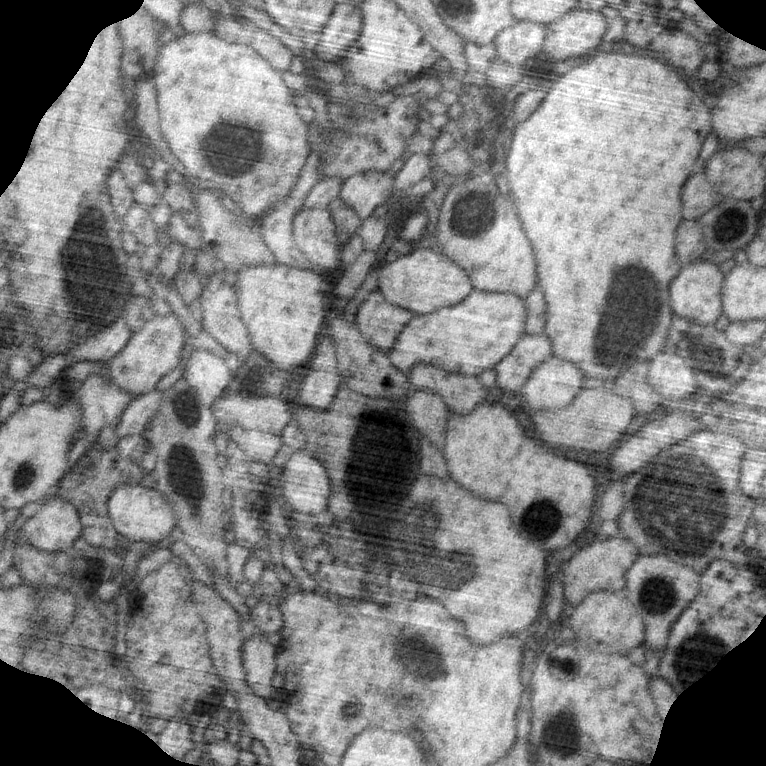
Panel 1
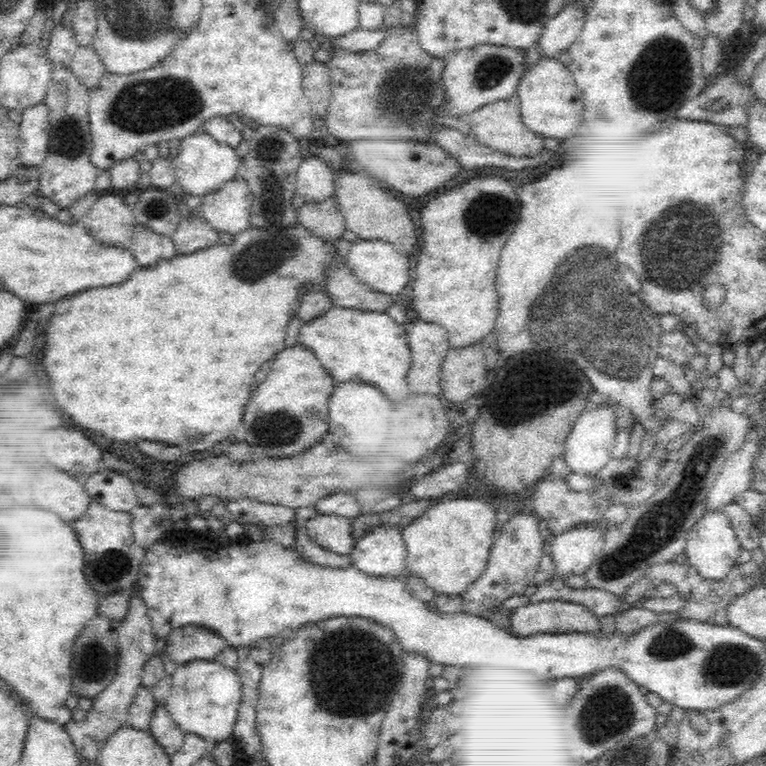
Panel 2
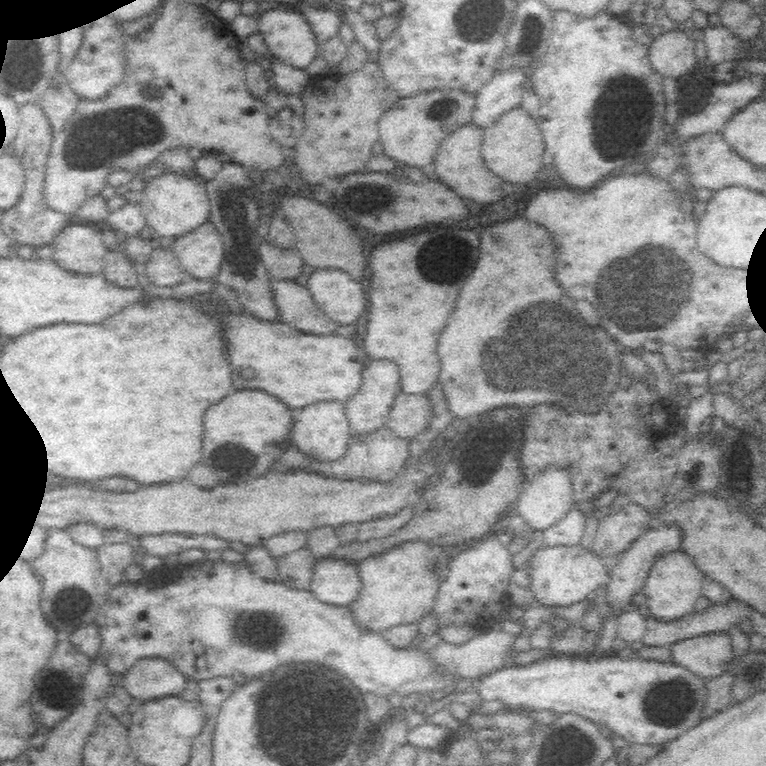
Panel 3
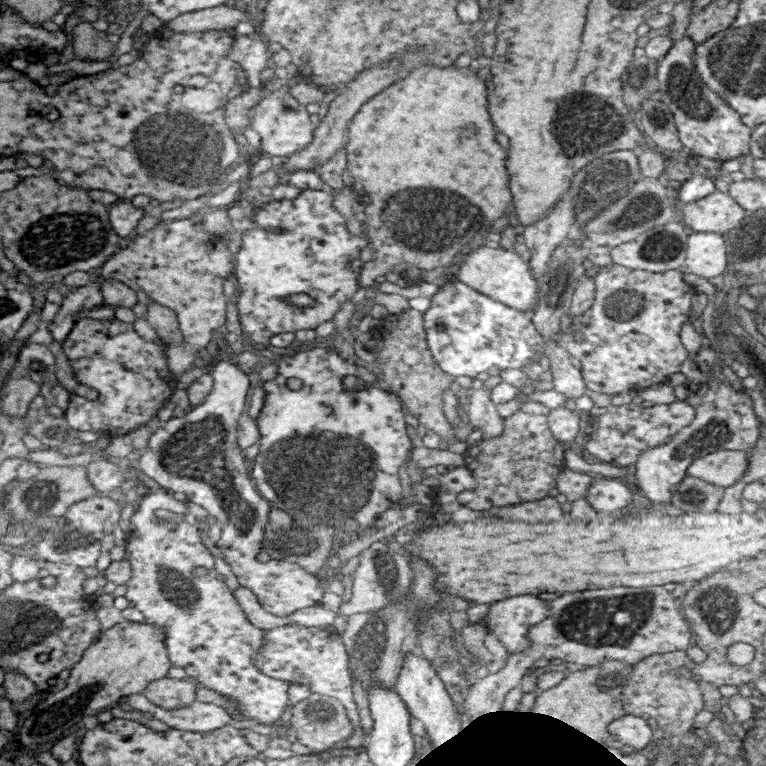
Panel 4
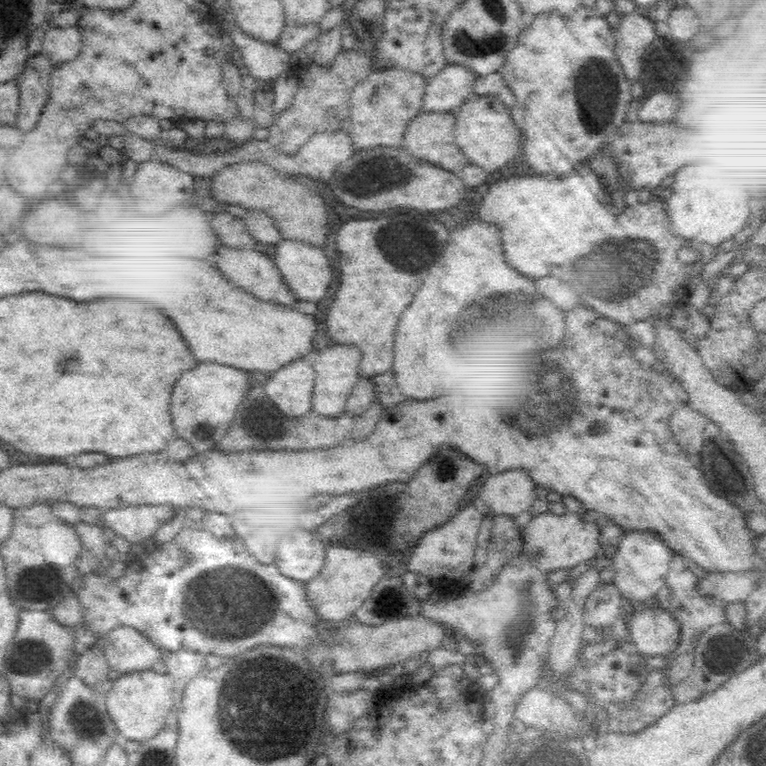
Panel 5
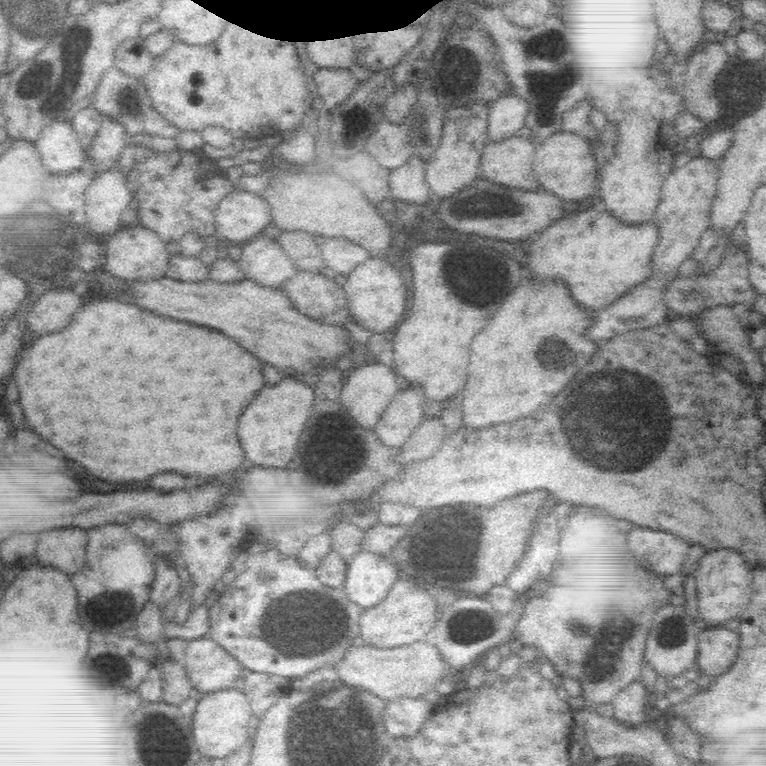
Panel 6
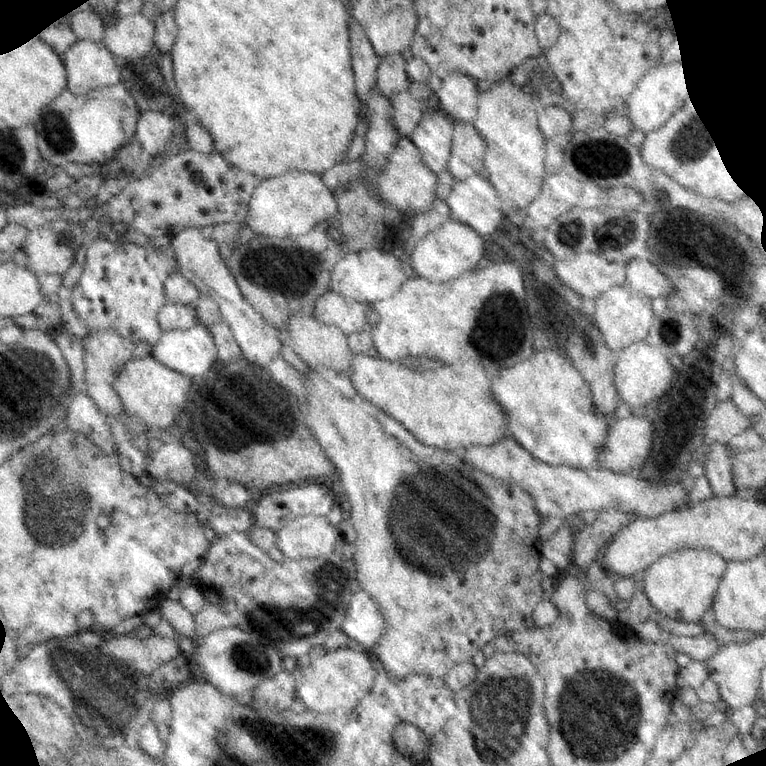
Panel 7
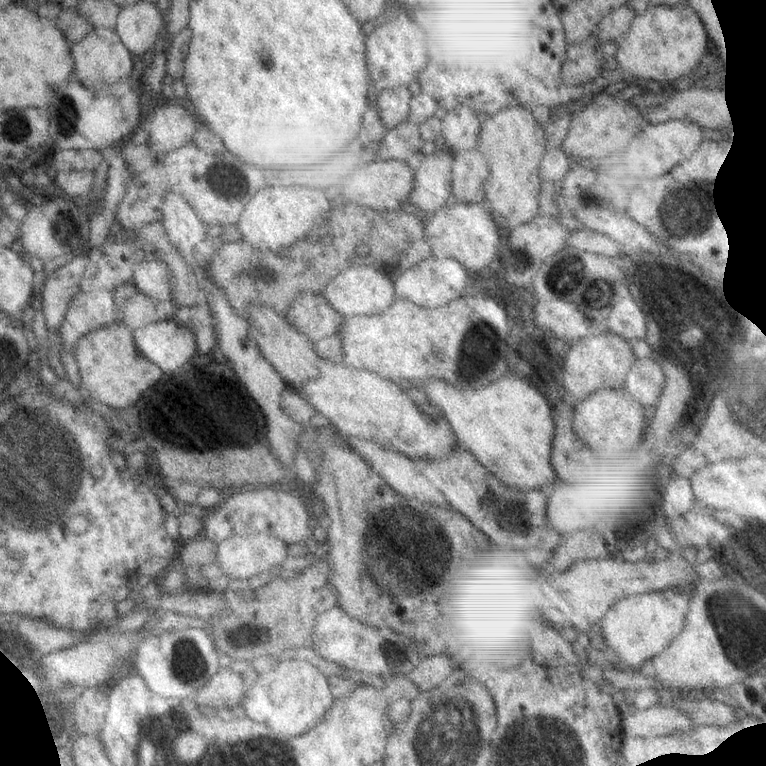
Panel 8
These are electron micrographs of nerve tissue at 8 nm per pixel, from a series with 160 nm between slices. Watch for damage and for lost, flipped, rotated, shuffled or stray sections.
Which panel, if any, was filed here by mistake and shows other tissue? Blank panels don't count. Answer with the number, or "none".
4

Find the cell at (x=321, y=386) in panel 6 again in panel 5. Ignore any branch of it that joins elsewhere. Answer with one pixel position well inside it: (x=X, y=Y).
(x=258, y=426)

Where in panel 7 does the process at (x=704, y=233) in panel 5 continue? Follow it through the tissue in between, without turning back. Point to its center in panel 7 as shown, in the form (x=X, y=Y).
(x=681, y=585)

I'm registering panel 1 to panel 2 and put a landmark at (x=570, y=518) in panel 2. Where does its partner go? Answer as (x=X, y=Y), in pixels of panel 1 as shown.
(x=243, y=405)

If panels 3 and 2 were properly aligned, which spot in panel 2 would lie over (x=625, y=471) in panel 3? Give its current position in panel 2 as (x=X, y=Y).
(x=659, y=435)

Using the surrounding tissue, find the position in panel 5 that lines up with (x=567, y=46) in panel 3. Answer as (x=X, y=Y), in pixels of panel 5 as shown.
(x=546, y=23)

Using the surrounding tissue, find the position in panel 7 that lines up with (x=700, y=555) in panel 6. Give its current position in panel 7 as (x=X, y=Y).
(x=352, y=654)

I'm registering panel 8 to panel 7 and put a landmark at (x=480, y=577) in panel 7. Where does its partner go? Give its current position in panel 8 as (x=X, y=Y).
(x=437, y=611)

